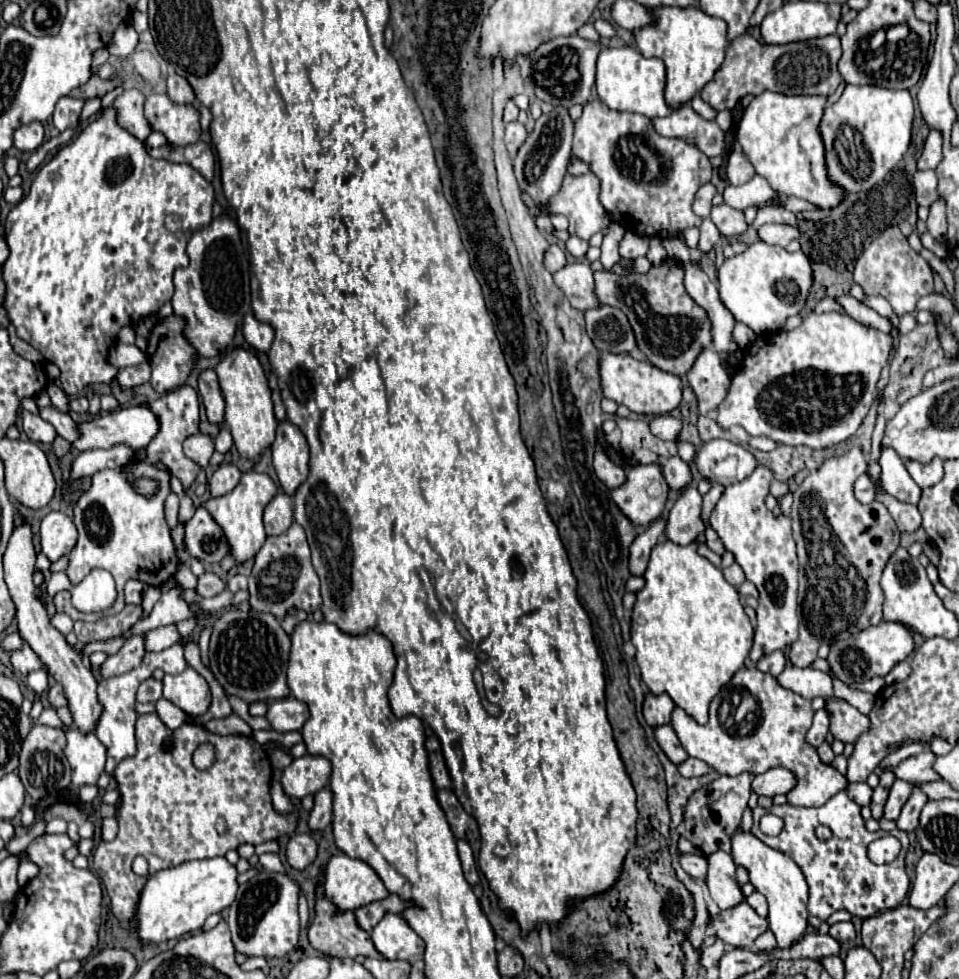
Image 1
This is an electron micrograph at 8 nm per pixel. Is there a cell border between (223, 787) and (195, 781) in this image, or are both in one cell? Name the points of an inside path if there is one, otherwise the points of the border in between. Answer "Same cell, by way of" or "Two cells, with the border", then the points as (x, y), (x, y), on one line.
Same cell, by way of (209, 786)

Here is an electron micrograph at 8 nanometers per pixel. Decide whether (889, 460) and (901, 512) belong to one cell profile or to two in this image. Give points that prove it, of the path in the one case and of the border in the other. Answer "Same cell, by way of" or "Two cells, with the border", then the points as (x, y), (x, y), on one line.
Two cells, with the border (880, 486), (885, 490), (885, 493), (895, 496), (898, 500), (917, 505)

